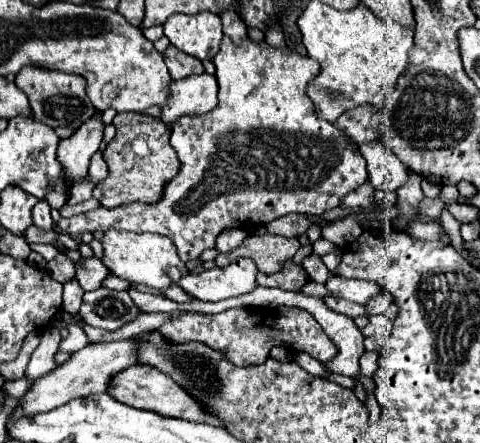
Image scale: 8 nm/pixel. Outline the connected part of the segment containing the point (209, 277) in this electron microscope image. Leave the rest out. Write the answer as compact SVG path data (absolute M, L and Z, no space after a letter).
M237 258L225 268L211 268L199 274L179 276L175 268L167 268L167 276L179 284L191 298L203 302L217 302L231 296L247 294L255 288L255 262L249 258Z

